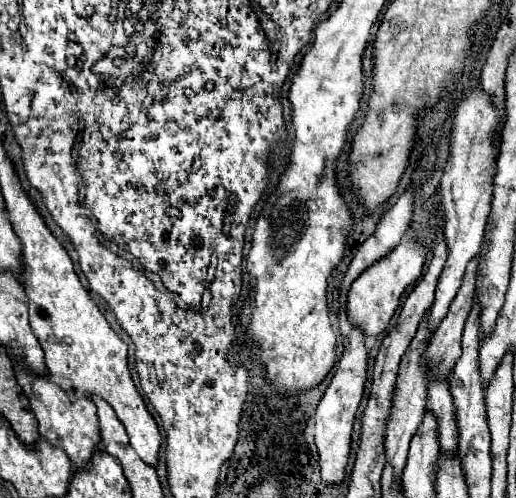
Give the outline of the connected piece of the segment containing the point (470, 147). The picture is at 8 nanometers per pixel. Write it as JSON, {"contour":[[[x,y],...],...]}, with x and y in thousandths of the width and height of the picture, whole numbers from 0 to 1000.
{"contour":[[[921,177],[913,193],[901,197],[878,229],[870,293],[874,309],[866,317],[866,333],[855,357],[855,418],[862,430],[859,470],[870,510],[843,582],[843,602],[828,627],[828,655],[835,671],[862,639],[870,610],[893,574],[901,538],[909,522],[928,506],[936,482],[944,422],[952,414],[952,349],[959,345],[959,317],[952,317],[952,293],[944,293],[944,269],[952,269],[952,253],[959,253],[959,229],[952,229],[952,213],[944,213],[944,197],[936,197],[936,185]]]}

